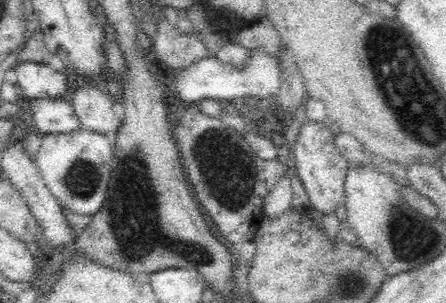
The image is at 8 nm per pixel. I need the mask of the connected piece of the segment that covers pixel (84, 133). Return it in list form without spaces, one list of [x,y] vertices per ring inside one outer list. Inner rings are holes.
[[[78,126],[72,132],[50,133],[42,136],[34,164],[60,206],[78,215],[93,215],[106,198],[111,178],[113,139],[100,132]]]

